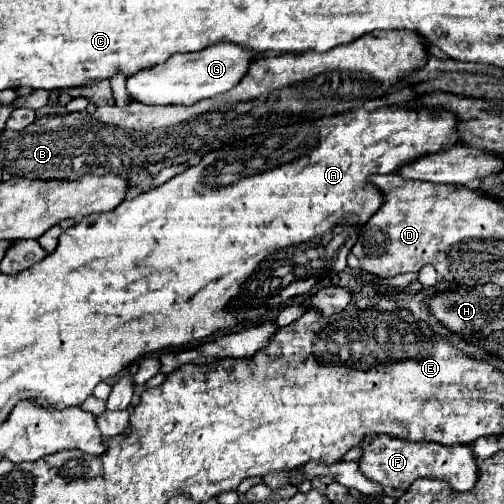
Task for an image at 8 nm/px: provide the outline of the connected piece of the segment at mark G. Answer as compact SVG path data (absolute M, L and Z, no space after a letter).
M213 44L199 52L173 54L165 64L141 70L127 78L127 94L143 104L193 104L231 90L247 72L255 54L235 44Z

